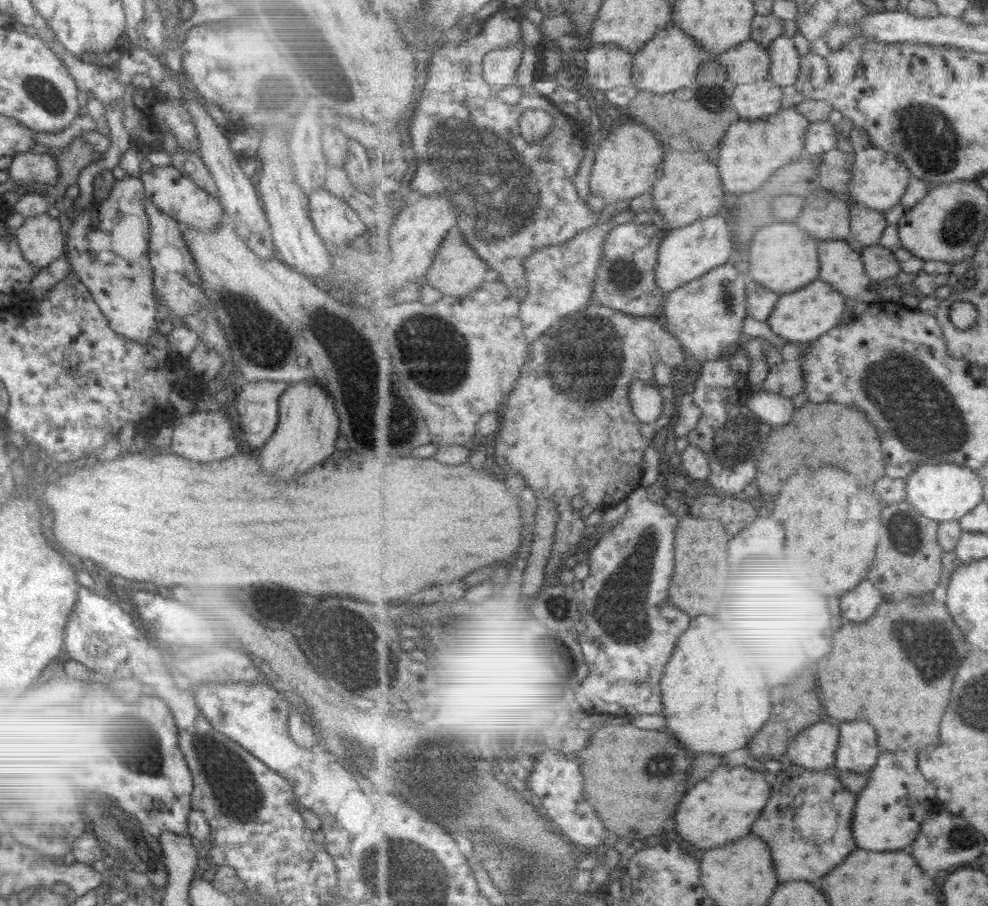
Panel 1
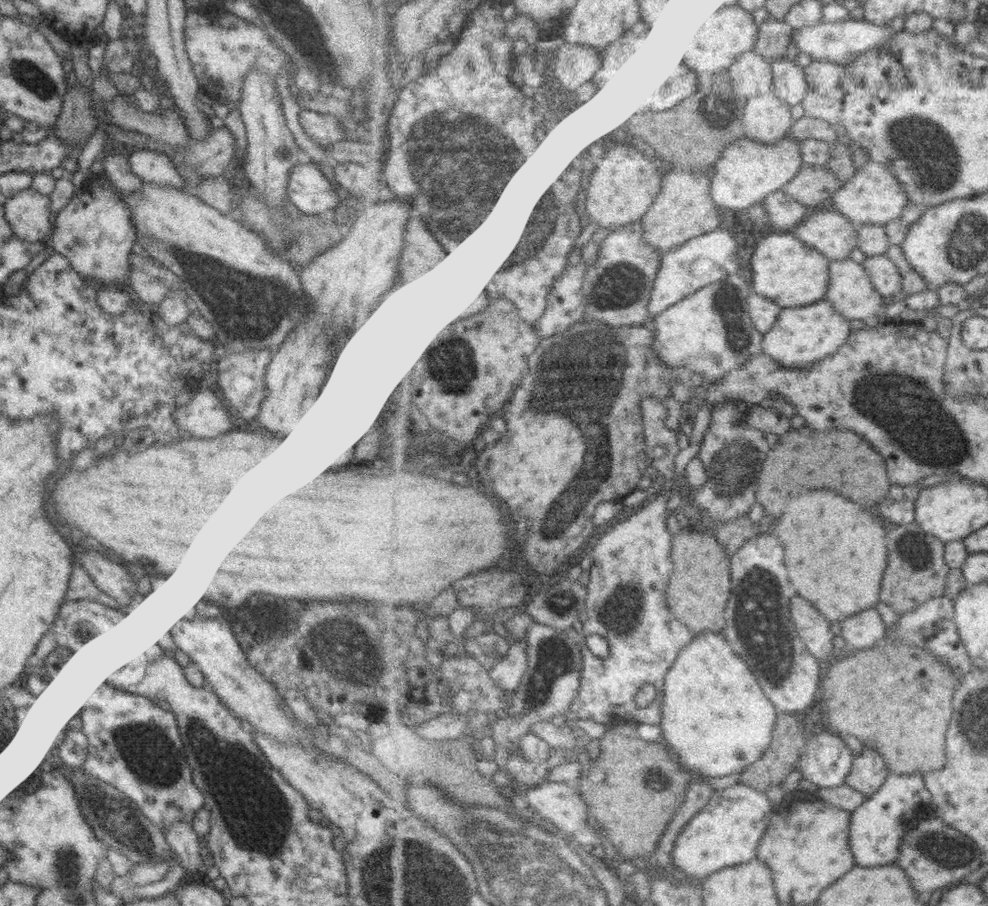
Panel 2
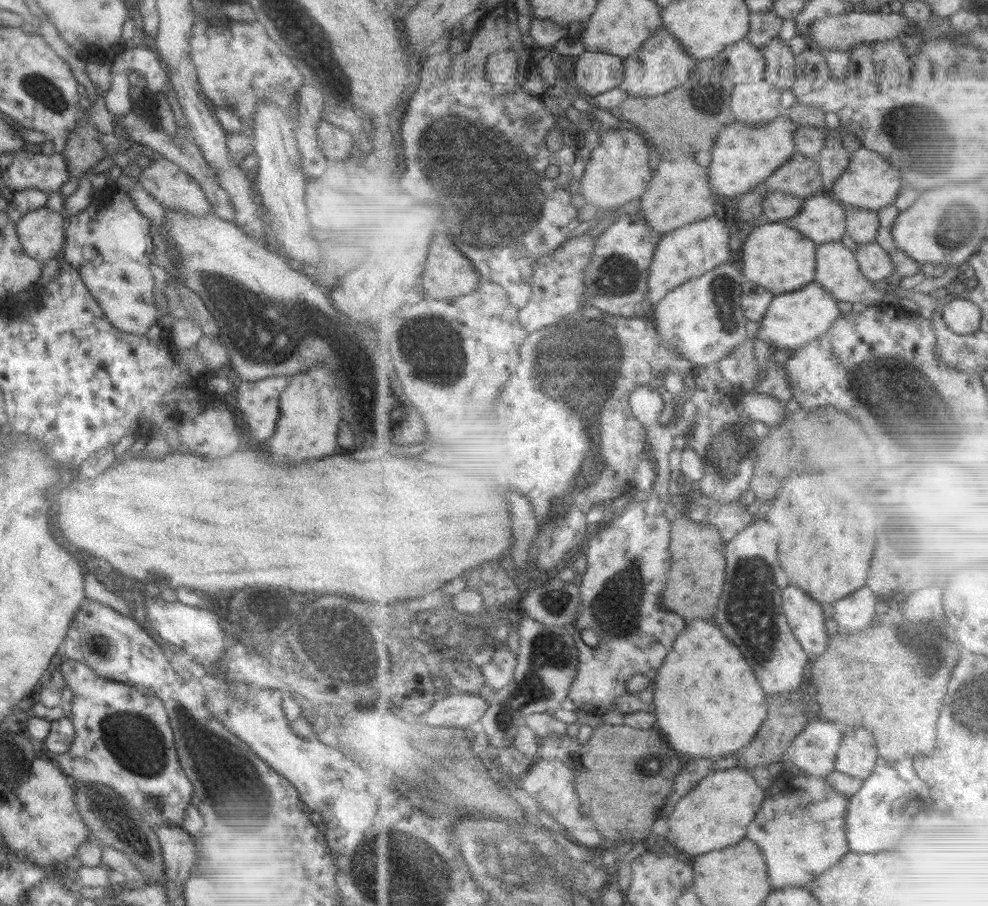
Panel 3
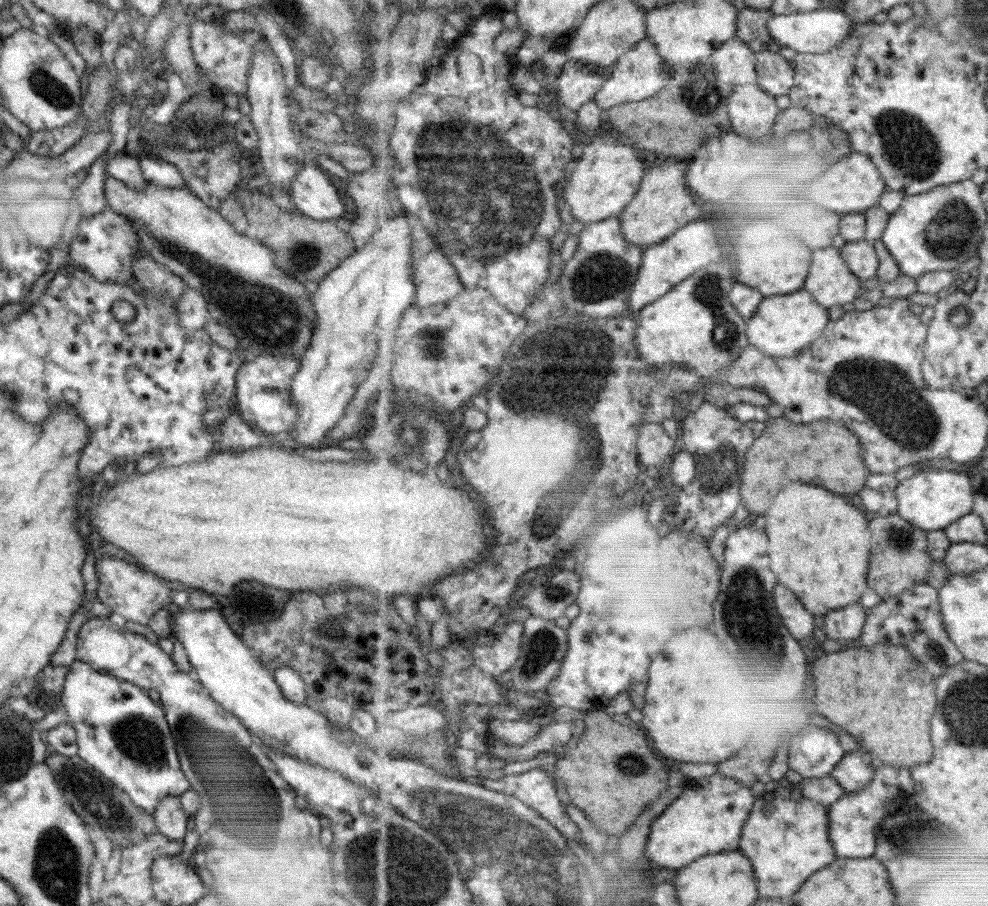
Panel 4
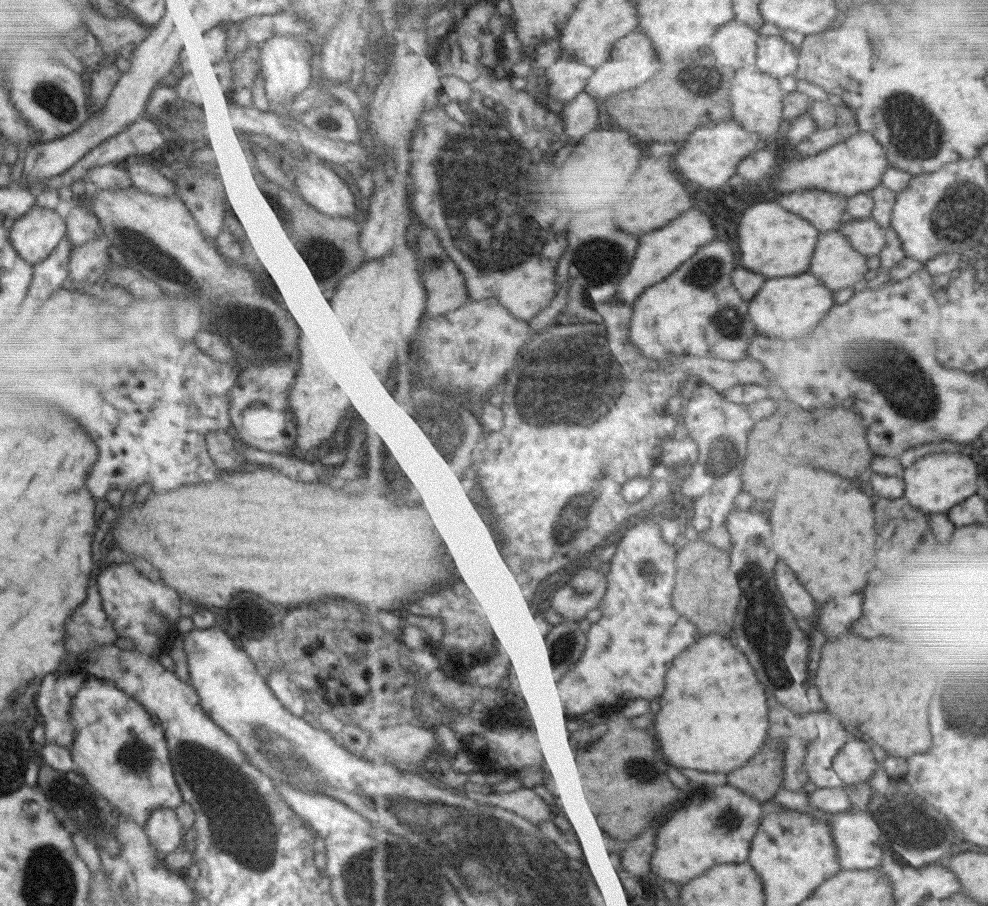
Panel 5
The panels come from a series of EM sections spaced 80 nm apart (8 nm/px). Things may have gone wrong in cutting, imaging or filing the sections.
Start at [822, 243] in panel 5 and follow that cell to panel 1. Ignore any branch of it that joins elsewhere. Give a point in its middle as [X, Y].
[839, 264]

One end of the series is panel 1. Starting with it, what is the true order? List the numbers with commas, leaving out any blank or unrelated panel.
1, 3, 2, 4, 5

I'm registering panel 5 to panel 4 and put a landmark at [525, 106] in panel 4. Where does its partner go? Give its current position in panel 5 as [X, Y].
[526, 90]

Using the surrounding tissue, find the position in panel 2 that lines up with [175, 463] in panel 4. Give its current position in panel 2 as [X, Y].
[160, 449]

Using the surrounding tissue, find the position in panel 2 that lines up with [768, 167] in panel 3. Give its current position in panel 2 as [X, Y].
[781, 179]

